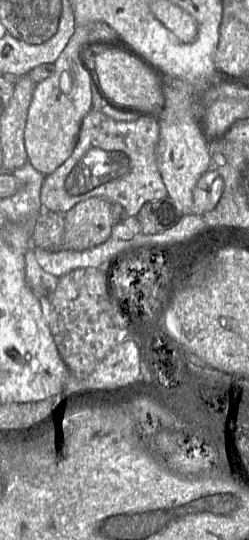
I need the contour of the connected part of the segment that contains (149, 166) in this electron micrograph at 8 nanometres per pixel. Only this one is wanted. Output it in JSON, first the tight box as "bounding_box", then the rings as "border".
{"bounding_box":[40,110,168,217],"border":[[[91,110],[81,123],[78,140],[70,157],[53,173],[44,177],[40,190],[42,210],[64,214],[81,201],[99,197],[110,203],[120,204],[128,216],[136,217],[145,203],[168,196],[157,165],[156,148],[159,136],[157,120],[136,117],[131,122],[116,121],[101,111]]]}

